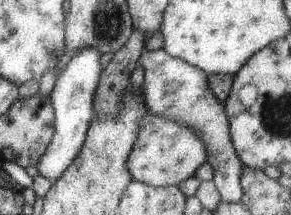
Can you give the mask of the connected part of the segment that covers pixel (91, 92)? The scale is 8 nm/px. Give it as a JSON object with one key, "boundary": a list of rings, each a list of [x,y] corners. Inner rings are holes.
{"boundary":[[[83,48],[80,54],[68,60],[66,68],[58,74],[53,91],[49,94],[56,113],[56,134],[45,155],[36,164],[36,168],[40,176],[44,176],[51,183],[60,179],[68,170],[86,142],[86,135],[94,118],[94,95],[97,94],[97,86],[103,71],[100,56],[101,53],[97,48]]]}

